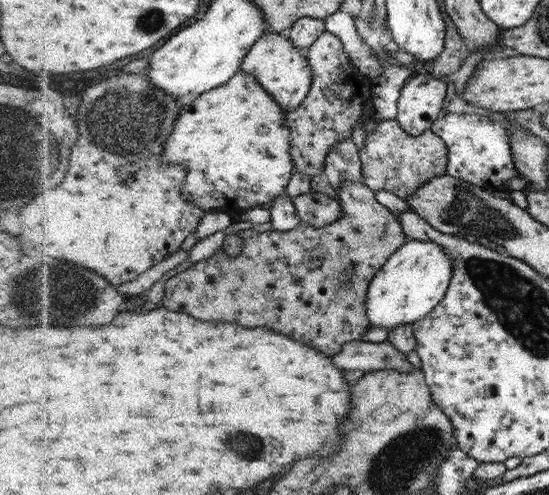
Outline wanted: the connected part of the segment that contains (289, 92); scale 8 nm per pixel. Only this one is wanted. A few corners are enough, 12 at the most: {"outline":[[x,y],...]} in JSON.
{"outline":[[268,33],[242,66],[286,111],[310,94],[314,72],[287,34]]}

